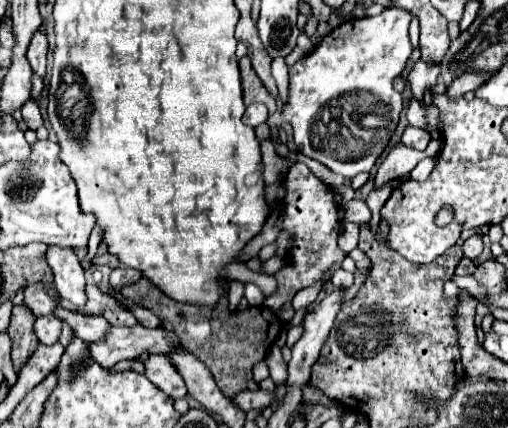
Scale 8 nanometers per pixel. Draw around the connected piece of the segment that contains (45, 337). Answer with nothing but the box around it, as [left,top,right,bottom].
[34,315,62,345]

